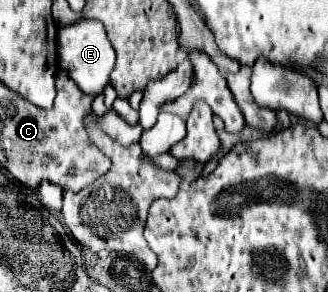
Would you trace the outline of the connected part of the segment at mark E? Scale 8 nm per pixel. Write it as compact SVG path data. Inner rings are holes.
M83 19L71 25L65 25L57 31L57 64L87 95L103 93L109 83L109 75L115 67L115 51L105 35L105 27L99 21Z

